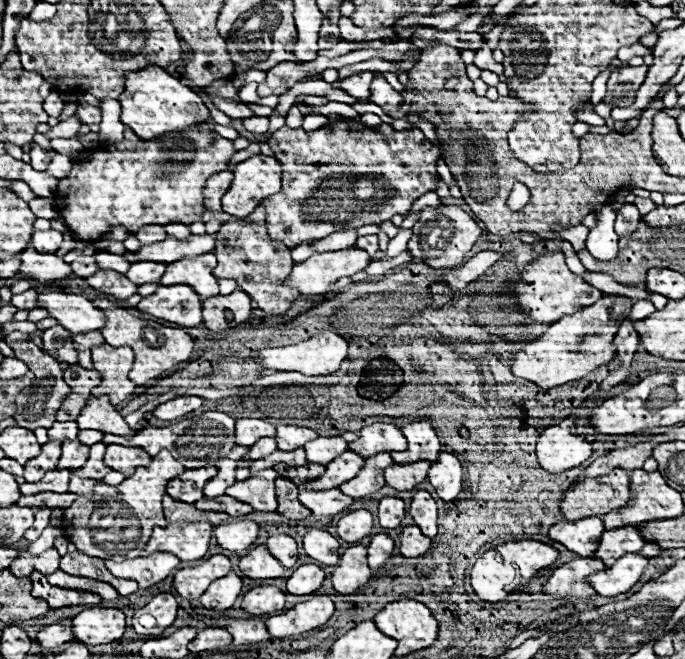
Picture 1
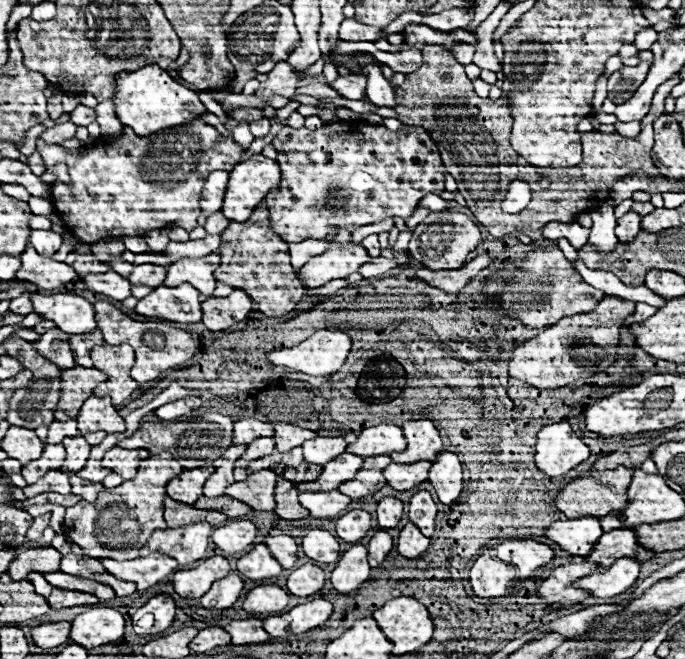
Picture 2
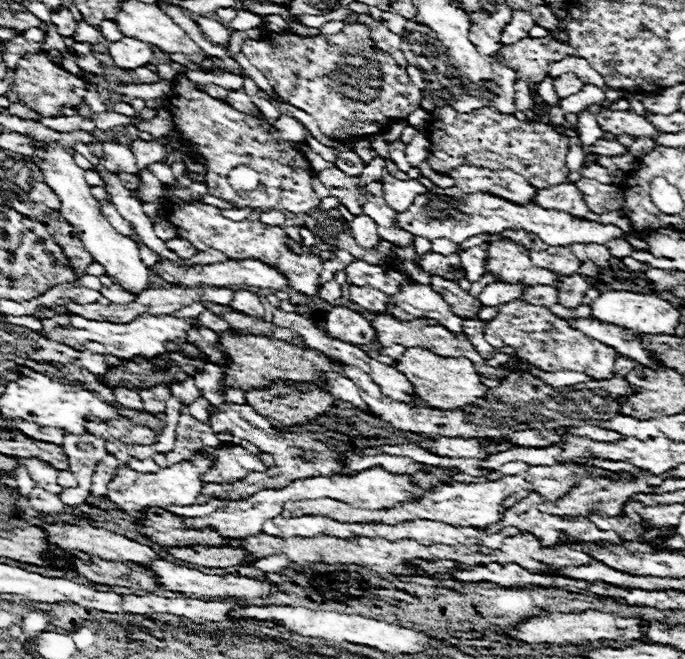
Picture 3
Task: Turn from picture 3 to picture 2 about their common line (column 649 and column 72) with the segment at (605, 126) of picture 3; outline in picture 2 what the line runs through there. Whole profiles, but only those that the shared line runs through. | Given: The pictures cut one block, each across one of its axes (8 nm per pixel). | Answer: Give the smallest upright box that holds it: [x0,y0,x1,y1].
[42,122,76,144]

